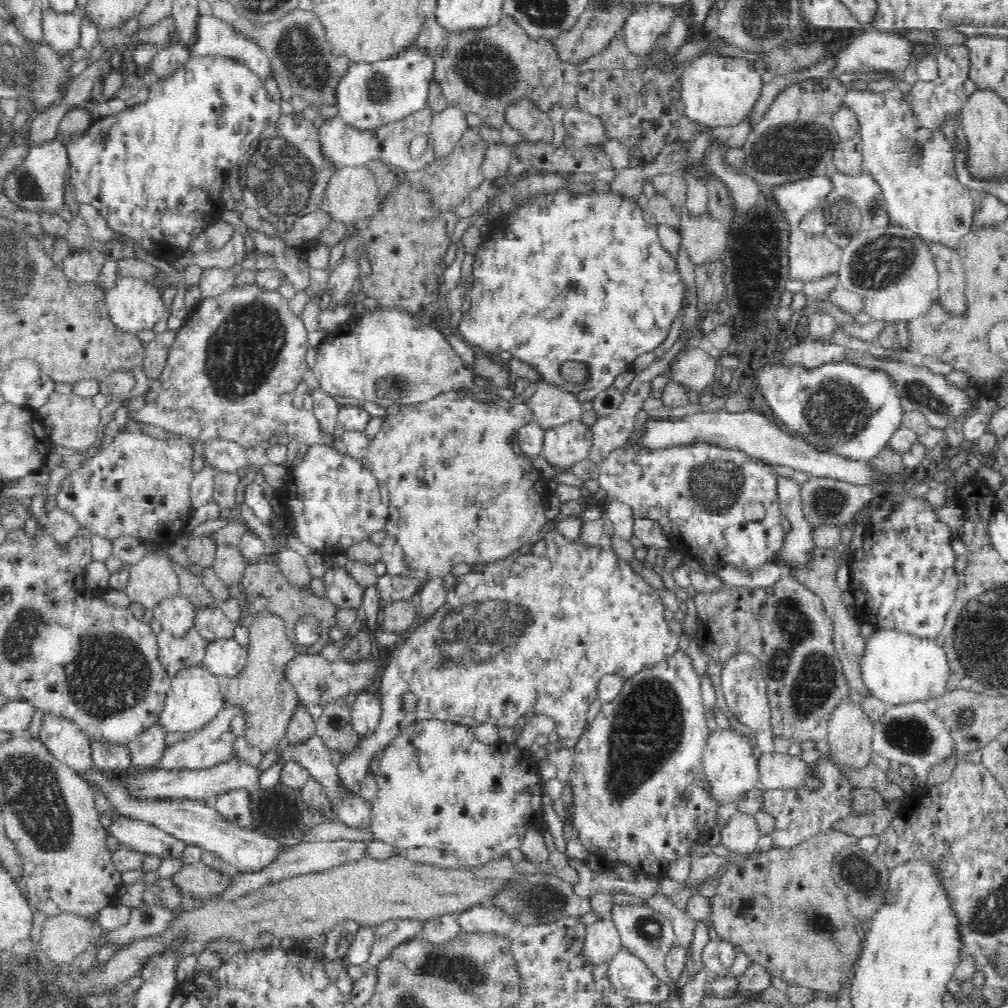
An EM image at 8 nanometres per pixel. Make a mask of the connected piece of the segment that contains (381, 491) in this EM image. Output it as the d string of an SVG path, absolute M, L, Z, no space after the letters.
M311 445L308 450L304 450L304 454L296 454L296 462L292 462L287 471L286 484L276 490L283 509L282 523L288 535L298 536L298 540L314 553L320 556L342 556L355 544L370 541L372 534L385 530L390 511L388 492L352 453L340 452L326 445Z

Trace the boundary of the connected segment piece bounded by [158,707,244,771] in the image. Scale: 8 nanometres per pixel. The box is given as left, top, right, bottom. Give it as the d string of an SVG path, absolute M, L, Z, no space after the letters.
M236 708L219 711L214 720L207 722L197 731L191 731L187 738L181 742L172 744L166 750L166 755L162 757L158 768L167 771L175 771L180 769L198 770L200 768L208 768L219 762L224 762L233 756L233 741L237 735L242 735L240 712Z

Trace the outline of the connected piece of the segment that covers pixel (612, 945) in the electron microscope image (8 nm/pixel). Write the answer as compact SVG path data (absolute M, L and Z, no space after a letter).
M598 919L587 926L587 932L587 954L596 963L602 963L603 960L608 962L623 947L619 930L613 920Z

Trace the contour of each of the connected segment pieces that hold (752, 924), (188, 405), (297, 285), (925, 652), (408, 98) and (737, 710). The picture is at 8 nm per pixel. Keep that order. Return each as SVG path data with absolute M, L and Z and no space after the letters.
M818 832L796 842L793 846L775 845L755 857L725 867L711 898L711 922L719 938L739 947L753 962L758 962L790 986L825 992L836 998L842 988L850 988L856 974L856 965L863 950L863 935L858 918L848 908L843 890L835 883L830 862L836 852L856 842L847 833Z
M256 285L232 286L222 295L204 298L189 312L186 322L175 330L174 340L166 348L162 370L148 377L148 390L141 397L145 406L131 416L203 444L226 439L243 447L256 446L285 430L296 418L298 409L293 407L292 398L305 370L309 346L301 317L290 312L288 301L278 290L265 291Z
M248 229L250 236L255 240L254 246L257 252L272 255L272 260L277 269L289 280L295 290L303 291L310 283L309 265L306 261L299 259L294 248L286 246L282 240L276 237L264 236L262 232L254 232Z
M876 628L867 640L862 660L866 686L887 705L924 702L948 691L949 662L945 650L935 639L922 638L907 630Z
M414 48L400 59L351 64L337 88L339 115L351 128L368 132L416 113L426 105L432 62Z
M750 653L735 654L724 664L721 685L725 696L727 713L734 721L745 724L758 736L758 747L762 754L773 753L775 734L771 730L771 708L767 695L767 682L762 674L761 662Z

